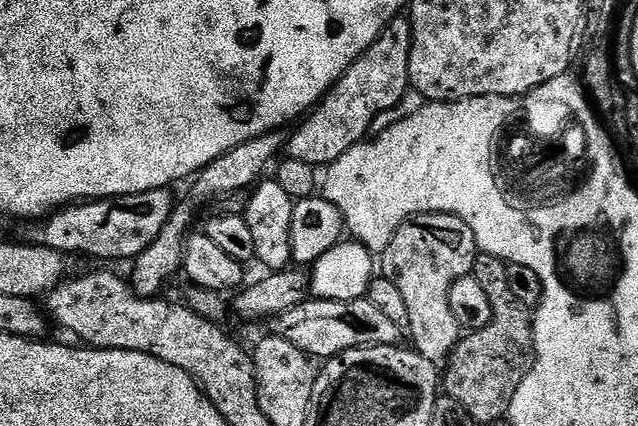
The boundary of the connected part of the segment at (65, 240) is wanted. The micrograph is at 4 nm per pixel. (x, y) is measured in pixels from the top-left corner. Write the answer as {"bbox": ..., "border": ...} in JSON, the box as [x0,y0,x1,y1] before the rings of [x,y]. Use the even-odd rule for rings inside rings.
{"bbox":[27,189,178,258],"border":[[[171,189],[147,190],[145,194],[127,194],[121,198],[98,198],[65,206],[41,221],[29,232],[27,241],[49,246],[69,256],[85,254],[88,258],[139,258],[158,236],[178,205]]]}

